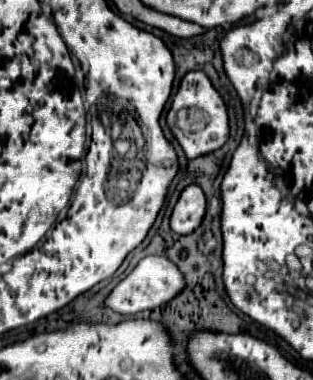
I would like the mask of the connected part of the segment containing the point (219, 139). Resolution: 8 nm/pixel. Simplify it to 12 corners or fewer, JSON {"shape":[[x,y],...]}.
{"shape":[[205,71],[185,75],[167,125],[189,159],[231,133],[227,105]]}

